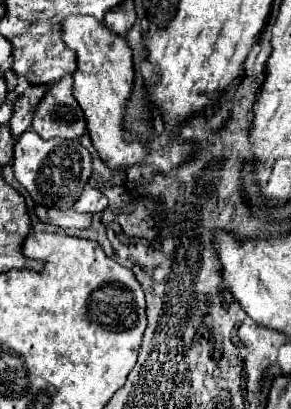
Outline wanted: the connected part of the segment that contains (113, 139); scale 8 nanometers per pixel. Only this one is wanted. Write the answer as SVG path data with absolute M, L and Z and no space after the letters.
M68 16L62 26L66 46L76 50L78 56L78 68L74 72L74 98L84 110L88 134L102 162L112 170L124 170L146 160L150 148L140 140L128 142L122 126L124 110L134 90L134 64L130 46L122 36L110 32L92 16Z

